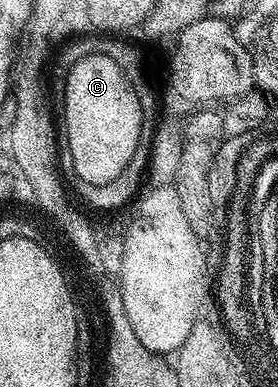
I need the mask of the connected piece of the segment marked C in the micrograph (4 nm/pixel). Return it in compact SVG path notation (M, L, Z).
M85 54L78 64L67 71L68 83L64 86L64 126L68 129L68 154L72 157L72 166L82 181L89 187L104 188L117 178L137 157L140 150L140 133L142 132L142 108L140 98L133 83L124 74L123 67L105 54Z

